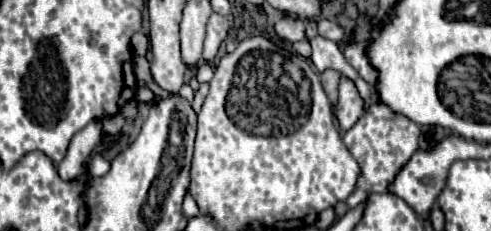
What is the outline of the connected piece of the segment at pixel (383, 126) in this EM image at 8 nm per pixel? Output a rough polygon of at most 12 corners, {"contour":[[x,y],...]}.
{"contour":[[373,103],[343,135],[359,205],[419,149],[419,125]]}

